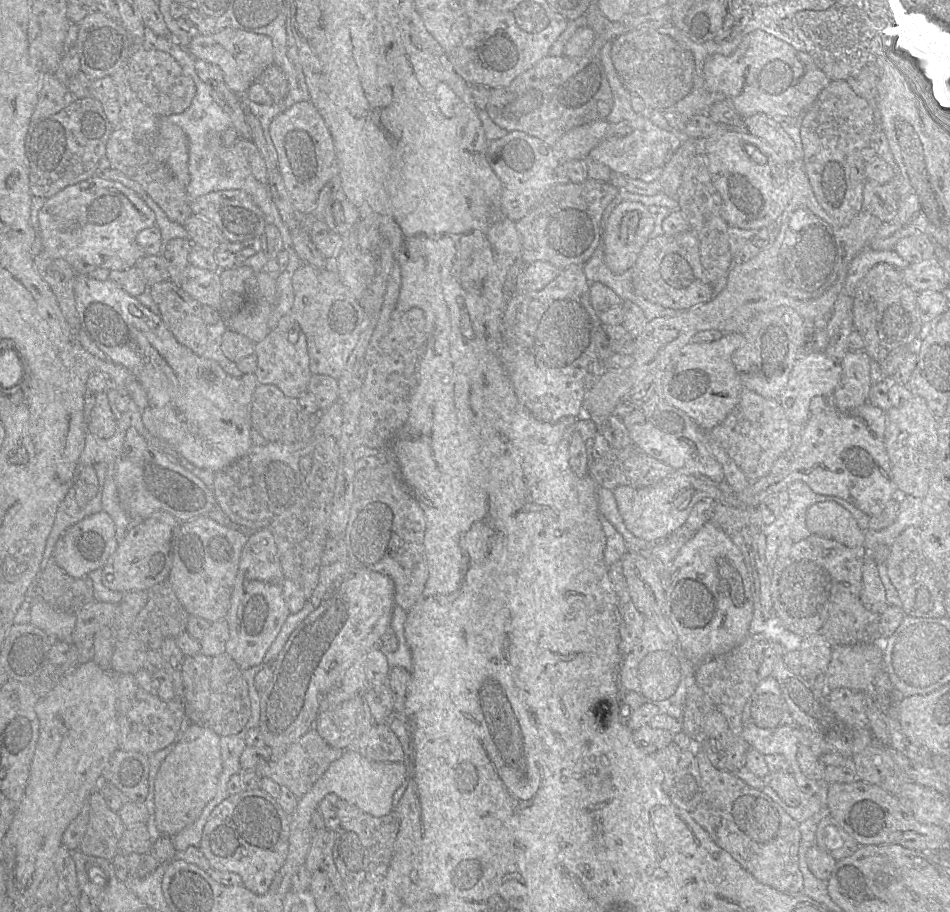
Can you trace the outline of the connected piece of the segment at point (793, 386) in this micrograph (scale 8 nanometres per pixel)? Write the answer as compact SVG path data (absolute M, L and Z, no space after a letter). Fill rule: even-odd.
M806 351L795 362L785 390L779 396L787 419L793 425L804 426L810 418L810 402L814 397L832 394L842 376L841 360L823 351Z

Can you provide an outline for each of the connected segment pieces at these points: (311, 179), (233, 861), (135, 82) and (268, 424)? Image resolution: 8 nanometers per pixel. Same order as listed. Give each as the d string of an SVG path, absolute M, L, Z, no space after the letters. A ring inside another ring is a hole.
M311 100L300 101L277 115L269 126L277 152L278 168L299 215L311 214L321 190L336 176L339 165L334 141L323 117Z
M254 789L229 796L213 809L204 826L199 849L212 869L235 873L241 877L244 887L257 895L264 895L287 859L289 835L290 816L284 812L277 799L261 789Z
M135 47L127 61L127 80L132 91L158 117L185 111L192 103L196 86L181 65L168 53Z
M259 384L255 389L252 409L252 428L257 430L267 442L298 443L314 437L314 427L322 412L309 413L300 404L298 398L287 396L280 388L271 384Z

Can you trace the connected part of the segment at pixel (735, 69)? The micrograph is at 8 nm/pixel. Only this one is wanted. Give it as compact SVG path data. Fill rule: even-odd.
M763 29L747 35L729 56L710 56L704 66L707 86L731 98L742 116L765 113L771 117L800 117L833 81L824 70L825 55L819 46L812 51L796 49L790 42Z

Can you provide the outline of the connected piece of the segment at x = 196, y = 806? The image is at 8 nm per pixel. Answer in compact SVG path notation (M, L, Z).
M189 724L175 749L160 765L153 794L155 823L162 836L172 838L193 824L215 797L223 769L220 738L205 725Z

